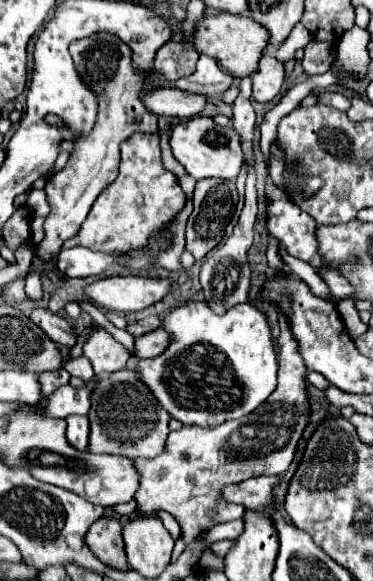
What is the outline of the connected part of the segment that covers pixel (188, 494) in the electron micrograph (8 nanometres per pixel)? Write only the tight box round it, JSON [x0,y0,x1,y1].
[133,315,309,563]

